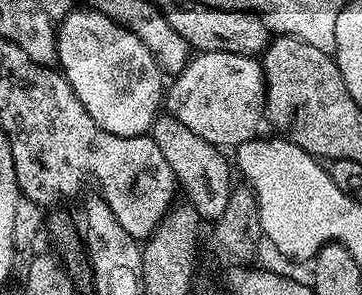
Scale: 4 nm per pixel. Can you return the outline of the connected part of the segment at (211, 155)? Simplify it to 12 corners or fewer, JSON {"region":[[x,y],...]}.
{"region":[[178,118],[153,139],[204,221],[225,214],[232,165]]}

